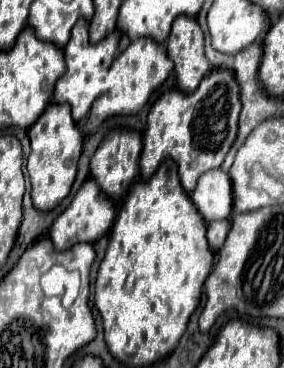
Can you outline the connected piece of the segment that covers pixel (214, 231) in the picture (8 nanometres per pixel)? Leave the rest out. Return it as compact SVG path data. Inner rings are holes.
M222 219L222 221L212 221L208 223L208 233L206 233L206 239L210 243L210 249L218 251L222 247L222 243L226 241L226 235L230 231L232 223L230 219Z

